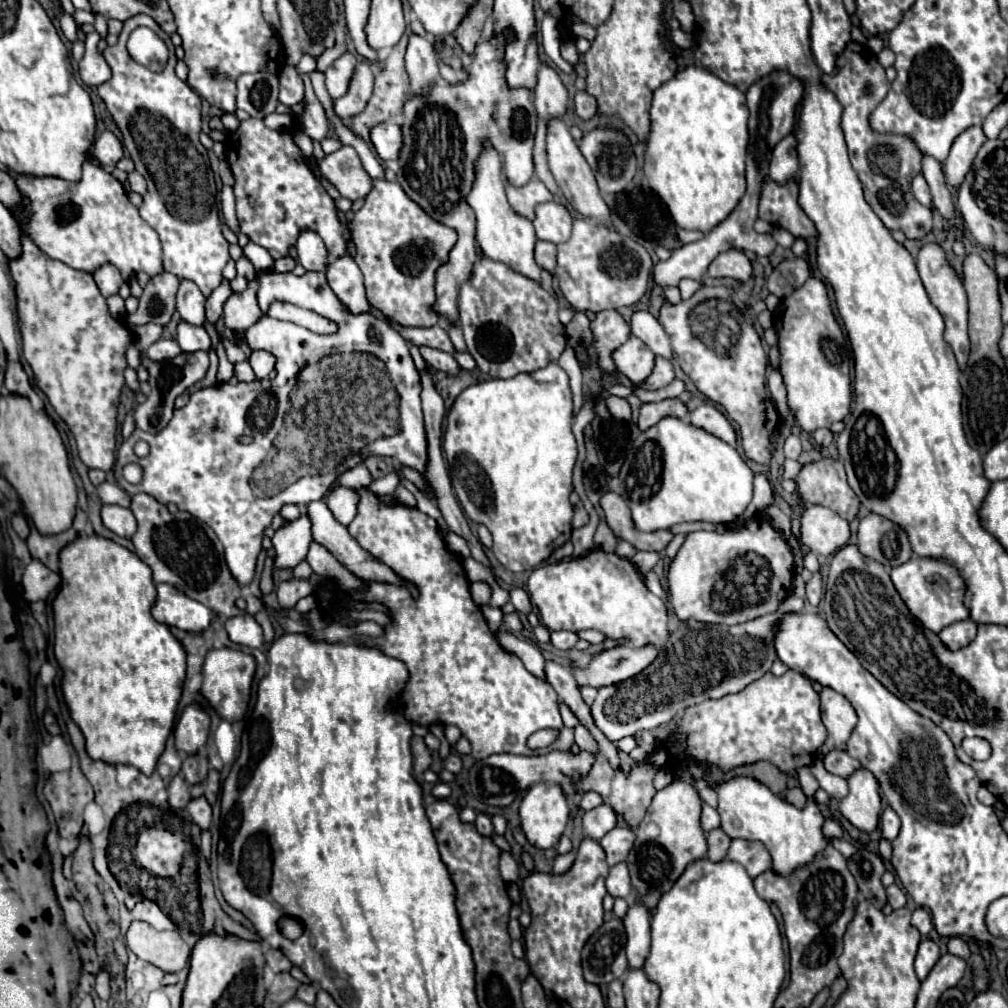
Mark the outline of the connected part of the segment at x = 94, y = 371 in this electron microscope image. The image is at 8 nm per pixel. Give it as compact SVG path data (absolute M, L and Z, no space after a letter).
M21 233L21 255L9 259L9 271L15 281L17 309L21 311L21 335L23 357L33 369L37 387L47 395L57 415L69 425L81 461L91 469L109 471L115 463L115 433L117 433L117 407L119 395L125 385L123 371L127 367L127 347L133 341L133 333L127 325L109 315L107 299L101 295L91 273L71 269L69 265L45 255L27 233Z

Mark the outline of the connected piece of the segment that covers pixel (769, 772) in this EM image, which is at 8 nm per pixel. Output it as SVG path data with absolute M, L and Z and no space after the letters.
M759 761L759 763L753 763L753 765L743 765L743 767L737 767L731 777L751 777L763 785L767 785L775 795L783 795L787 791L787 777L771 763L767 761Z

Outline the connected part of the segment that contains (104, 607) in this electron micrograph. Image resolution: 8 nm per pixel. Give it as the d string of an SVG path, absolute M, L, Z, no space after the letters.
M91 535L91 537L79 537L77 541L69 543L65 549L61 549L59 553L59 569L61 569L61 587L59 593L53 601L53 617L57 611L57 623L55 623L55 657L63 669L63 695L67 701L67 707L71 711L73 721L79 725L79 729L83 731L85 739L87 739L87 753L93 759L117 765L117 763L125 763L125 765L133 765L137 767L141 773L151 775L155 769L155 763L159 759L159 755L165 749L165 741L169 737L169 733L173 731L175 725L175 715L177 715L177 703L183 691L183 681L185 681L185 651L181 647L181 643L173 637L173 633L169 631L167 625L157 623L151 615L151 607L155 605L157 599L157 589L153 583L153 573L151 569L135 555L131 553L127 547L117 545L111 539L99 537L99 535Z

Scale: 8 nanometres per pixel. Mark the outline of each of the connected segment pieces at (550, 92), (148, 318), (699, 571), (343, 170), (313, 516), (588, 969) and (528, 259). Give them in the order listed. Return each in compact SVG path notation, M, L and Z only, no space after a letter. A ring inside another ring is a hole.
M541 63L539 67L533 103L539 113L539 121L545 121L545 117L561 117L567 109L567 89L561 83L557 71L547 63Z
M161 273L149 279L135 313L127 315L127 323L141 327L147 323L157 323L165 327L175 311L175 293L179 279L171 273Z
M757 517L745 527L725 533L715 533L715 531L689 533L677 557L669 565L667 579L669 579L671 605L681 621L695 619L701 623L737 625L773 613L779 607L779 603L791 593L793 553L787 541L783 539L783 535L777 529L773 529L773 525L765 517ZM721 579L723 579L723 587L715 587L715 583Z
M341 147L319 161L319 169L325 179L329 179L337 191L355 201L365 197L373 187L373 177L363 169L361 159L353 147Z
M321 499L321 501L311 501L307 503L307 517L311 521L311 533L313 533L313 539L317 543L321 543L323 547L327 547L327 551L331 555L335 555L335 559L345 565L351 573L355 573L357 577L361 579L367 579L367 581L385 581L385 583L401 583L401 579L387 567L387 565L381 565L379 561L373 561L369 557L369 553L365 553L365 549L361 549L357 545L357 541L353 541L353 537L349 537L349 531L347 527L343 527L335 517L333 513L329 511L327 503Z
M621 919L605 921L583 947L583 973L589 983L607 985L627 971L625 927Z
M483 141L483 151L475 161L475 181L467 195L467 203L475 213L475 229L477 229L477 243L483 249L483 255L509 265L513 271L519 271L535 281L541 281L541 267L533 259L535 247L535 233L533 223L515 213L505 197L505 181L503 181L503 163L497 149L491 141Z

